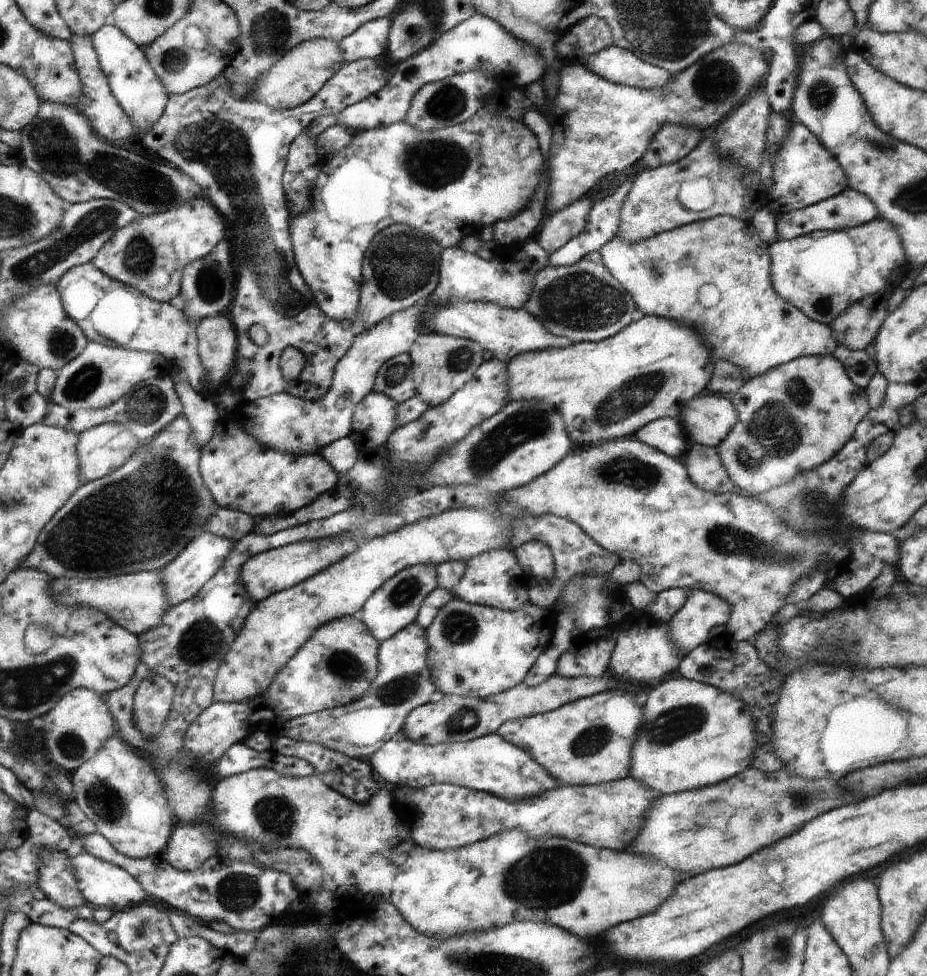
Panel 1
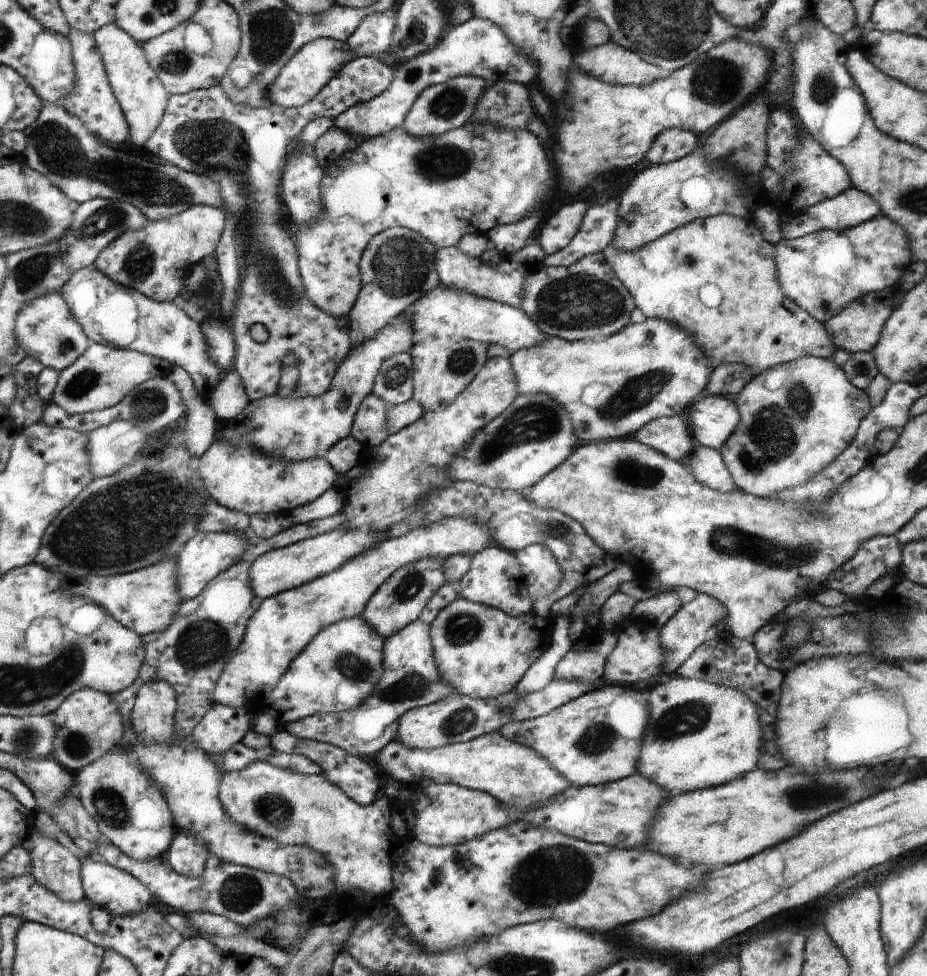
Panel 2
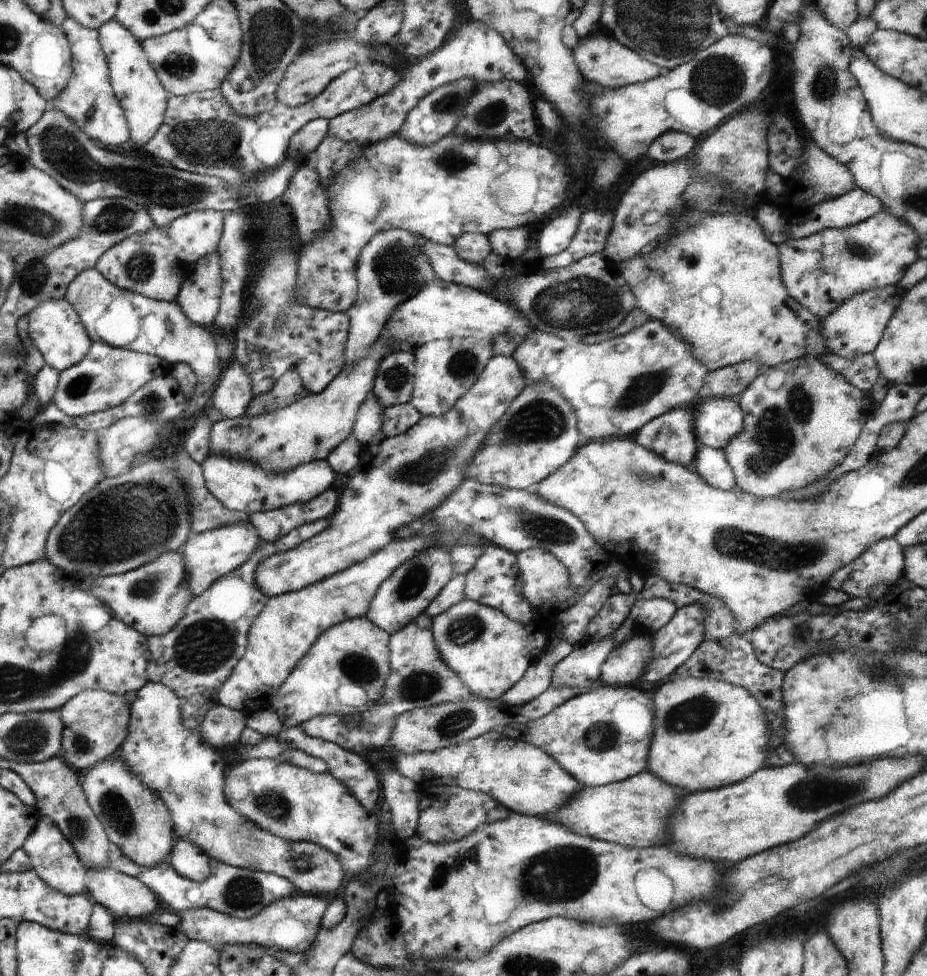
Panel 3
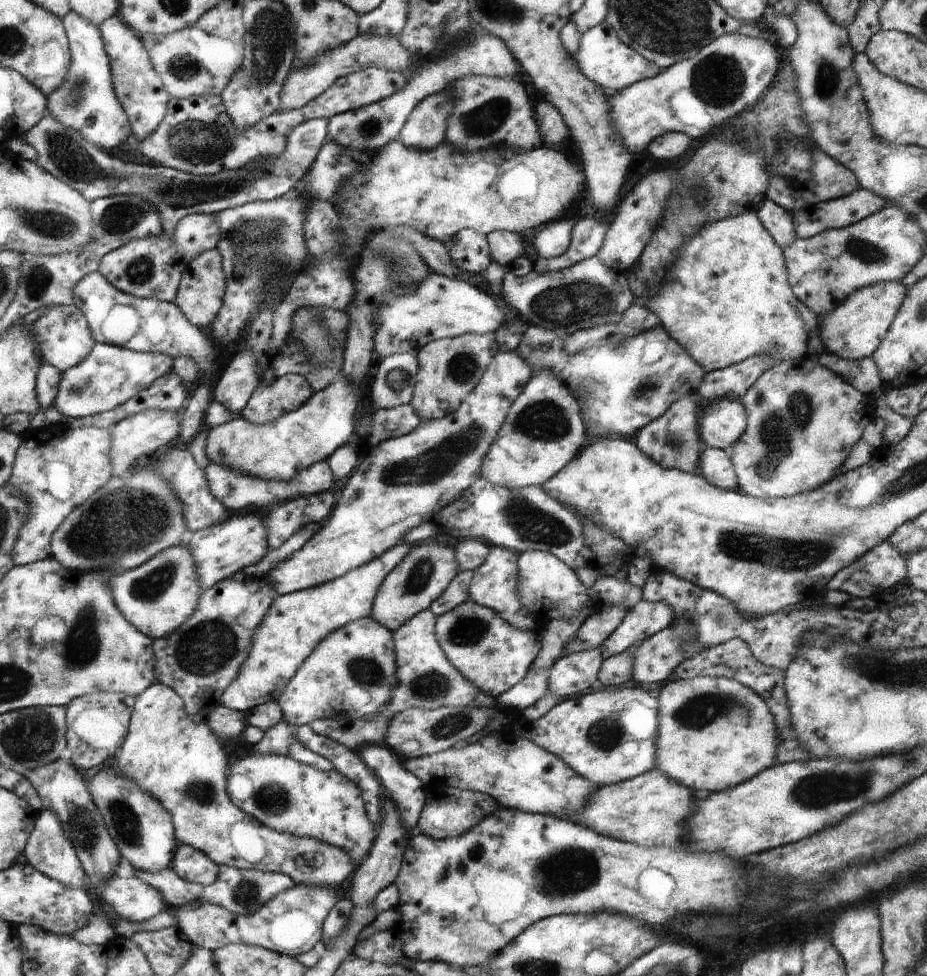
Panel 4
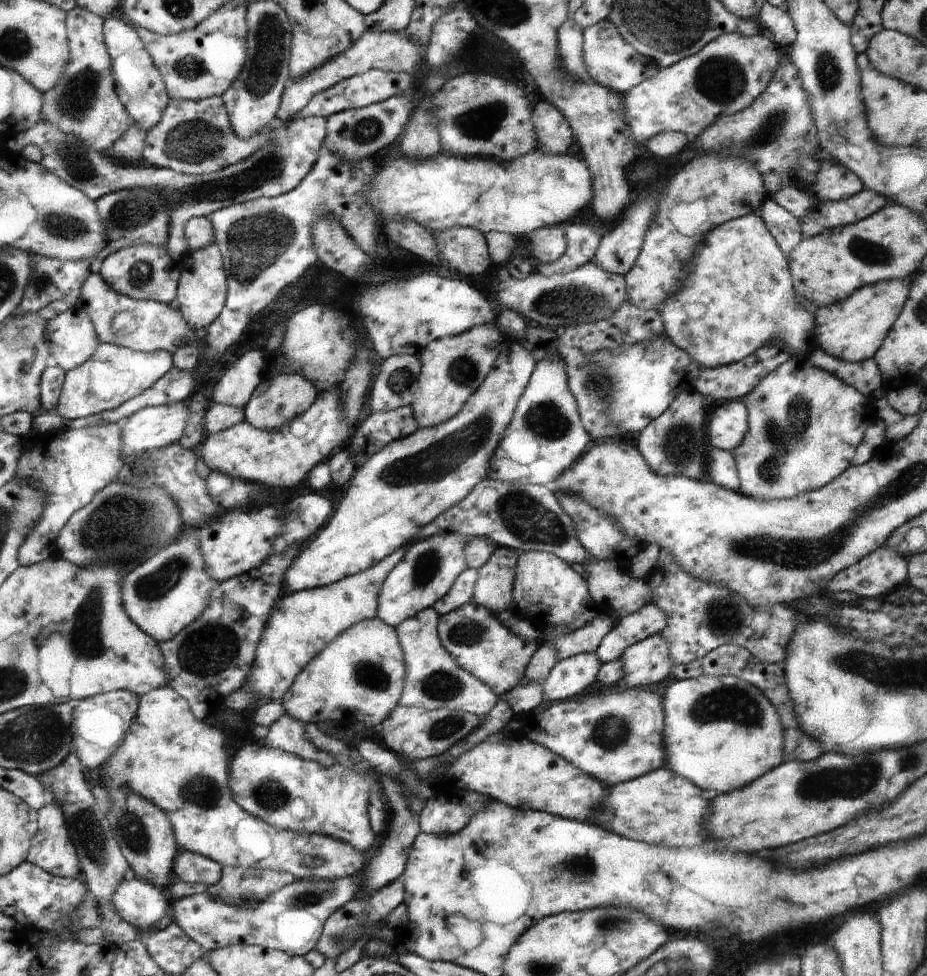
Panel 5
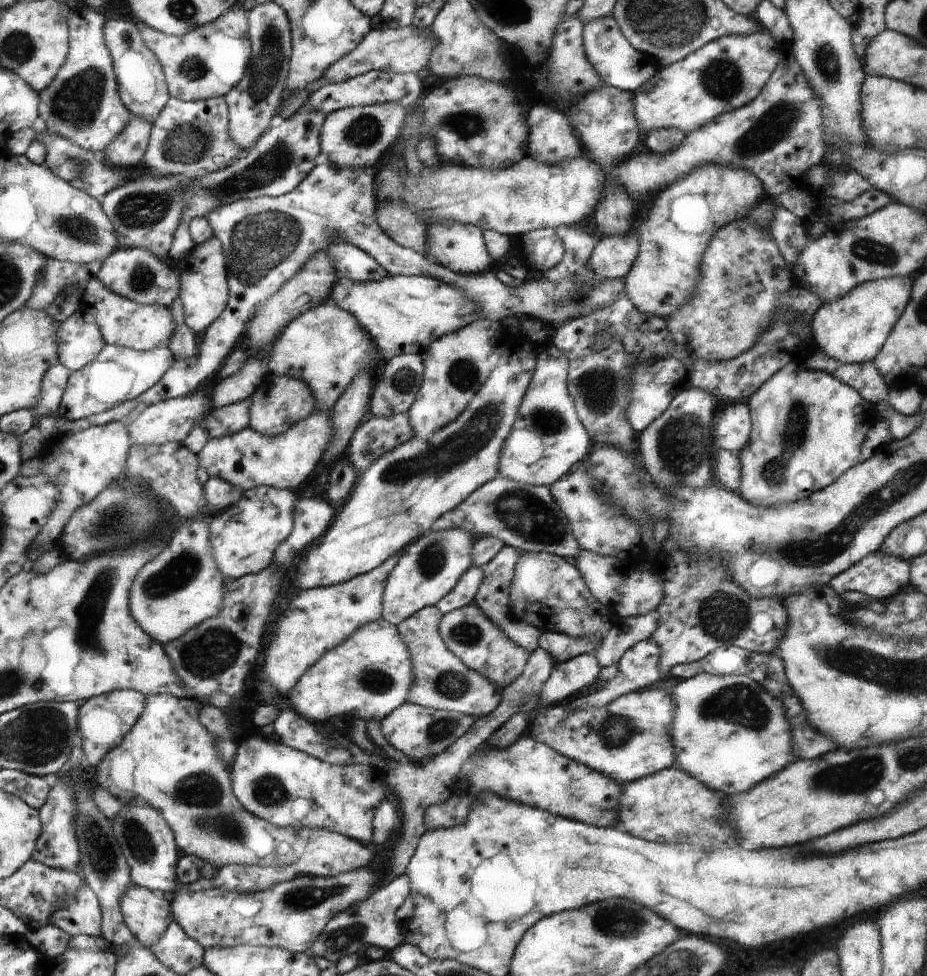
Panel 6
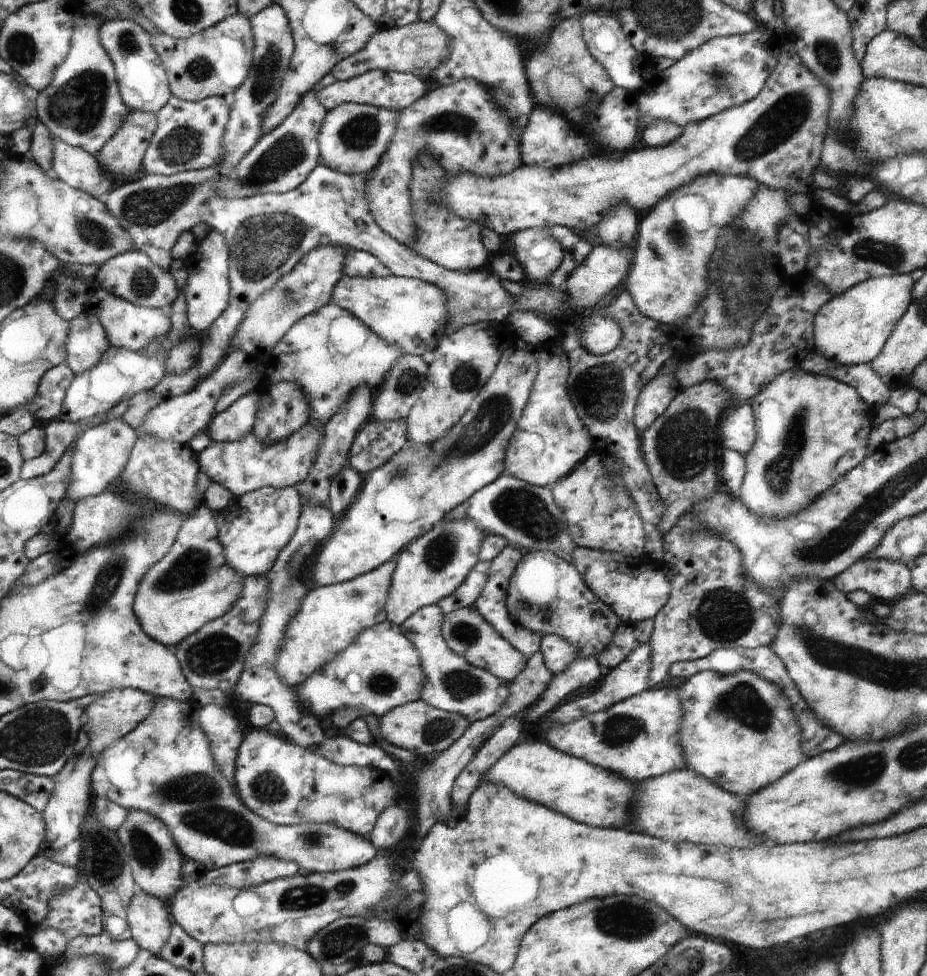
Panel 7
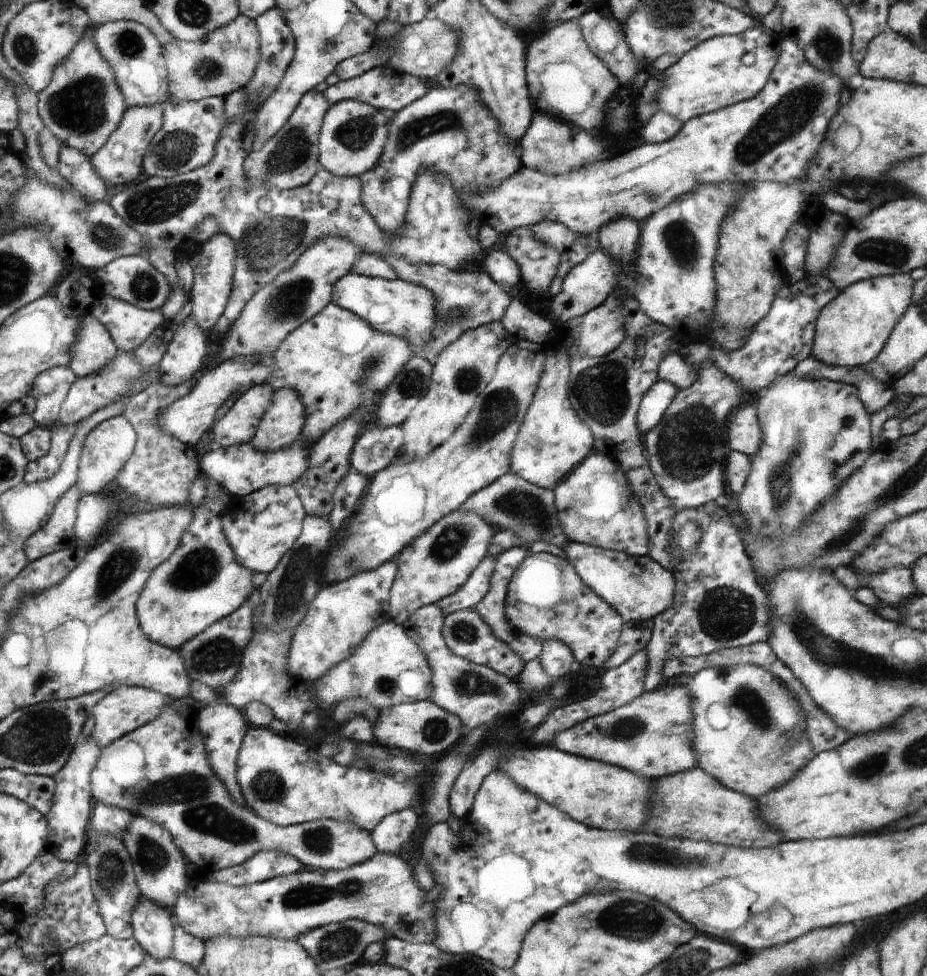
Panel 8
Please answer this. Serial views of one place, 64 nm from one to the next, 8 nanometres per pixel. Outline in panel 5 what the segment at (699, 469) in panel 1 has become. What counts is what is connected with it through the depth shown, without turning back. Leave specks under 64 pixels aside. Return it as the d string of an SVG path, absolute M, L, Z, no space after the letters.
M713 447L711 452L712 462L709 462L709 480L718 486L738 491L741 482L738 466L733 452Z

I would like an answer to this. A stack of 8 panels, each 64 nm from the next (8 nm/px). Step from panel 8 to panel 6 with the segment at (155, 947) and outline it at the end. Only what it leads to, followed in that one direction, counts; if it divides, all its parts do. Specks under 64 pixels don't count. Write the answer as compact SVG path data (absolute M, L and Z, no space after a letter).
M134 885L123 898L123 911L136 938L152 948L163 940L170 928L166 918L173 912L173 898Z

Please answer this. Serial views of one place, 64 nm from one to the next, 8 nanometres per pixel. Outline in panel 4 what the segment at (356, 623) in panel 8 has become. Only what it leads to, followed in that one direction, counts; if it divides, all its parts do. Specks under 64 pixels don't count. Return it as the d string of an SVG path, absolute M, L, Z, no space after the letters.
M402 540L394 549L388 549L368 565L335 578L334 581L300 592L278 595L253 635L251 654L239 680L224 693L225 705L248 713L255 706L276 701L285 692L303 662L330 634L352 621L371 616L380 585L391 570L402 564L411 548L412 545Z

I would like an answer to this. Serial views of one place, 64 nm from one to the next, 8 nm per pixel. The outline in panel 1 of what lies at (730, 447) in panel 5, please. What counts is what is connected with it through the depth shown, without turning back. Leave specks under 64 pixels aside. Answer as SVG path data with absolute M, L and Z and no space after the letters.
M705 391L685 406L680 418L686 426L689 426L689 433L694 443L716 448L737 424L738 412L729 396Z

